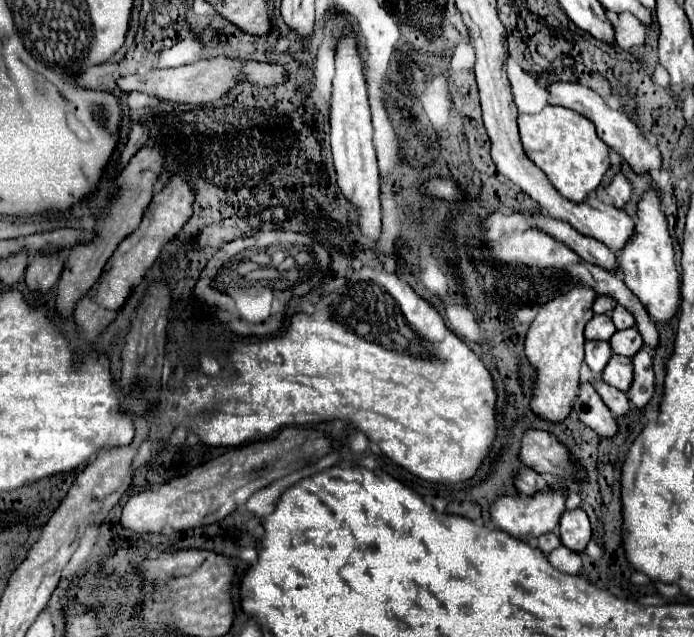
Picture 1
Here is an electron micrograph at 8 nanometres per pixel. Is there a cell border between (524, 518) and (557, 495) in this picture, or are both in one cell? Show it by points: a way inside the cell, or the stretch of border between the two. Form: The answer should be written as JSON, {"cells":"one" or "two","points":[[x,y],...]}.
{"cells":"one","points":[[540,525],[552,510]]}

